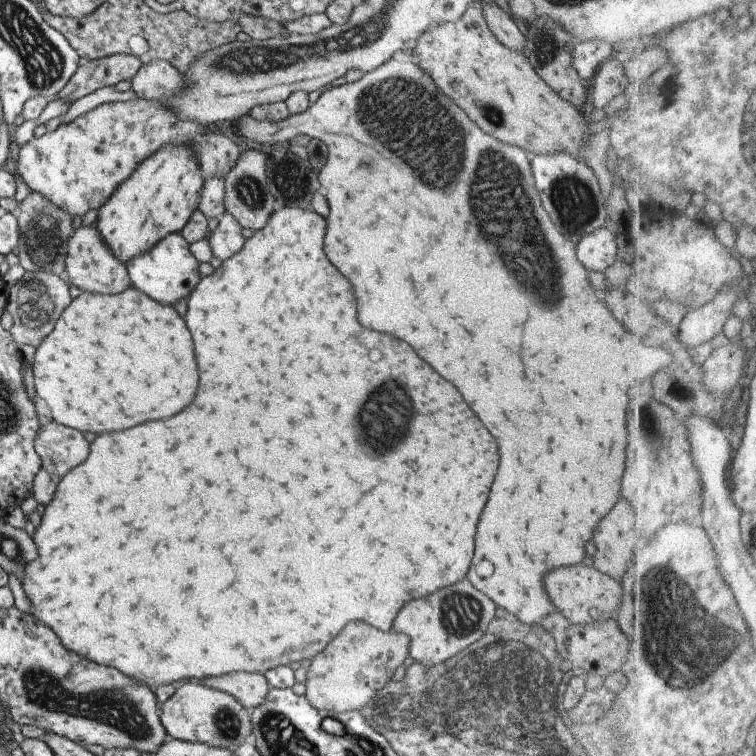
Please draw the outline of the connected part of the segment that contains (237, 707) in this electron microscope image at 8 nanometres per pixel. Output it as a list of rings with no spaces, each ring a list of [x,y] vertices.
[[[194,681],[175,690],[172,696],[160,704],[159,715],[167,734],[174,739],[234,750],[252,737],[253,724],[249,709],[231,694]]]

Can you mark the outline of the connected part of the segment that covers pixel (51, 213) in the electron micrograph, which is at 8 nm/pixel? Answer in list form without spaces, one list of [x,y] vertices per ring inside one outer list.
[[[34,191],[19,203],[16,217],[21,234],[20,242],[17,244],[15,251],[19,258],[19,264],[26,271],[46,271],[64,278],[66,276],[67,244],[69,238],[73,235],[73,218],[65,210],[49,203],[40,193]]]

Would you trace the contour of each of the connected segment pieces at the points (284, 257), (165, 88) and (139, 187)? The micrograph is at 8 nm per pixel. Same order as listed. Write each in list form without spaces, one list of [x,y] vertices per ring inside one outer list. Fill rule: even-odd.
[[[283,206],[283,207],[276,207],[276,209],[275,209],[275,210],[274,210],[274,212],[273,212],[273,213],[272,213],[272,214],[271,214],[271,215],[270,215],[270,218],[269,218],[269,219],[268,219],[268,222],[267,222],[267,223],[266,223],[266,226],[264,226],[264,228],[262,228],[262,230],[259,230],[259,231],[255,231],[255,232],[254,232],[254,235],[253,235],[253,236],[252,236],[252,237],[250,237],[250,238],[248,238],[248,239],[246,239],[246,240],[245,240],[245,243],[244,243],[244,246],[243,246],[243,247],[242,247],[242,250],[240,250],[240,252],[237,252],[237,253],[236,253],[236,254],[234,254],[234,256],[231,256],[231,257],[230,257],[230,258],[228,258],[228,260],[225,260],[225,261],[224,261],[224,262],[223,262],[223,263],[222,263],[222,266],[220,266],[220,267],[218,267],[218,268],[217,268],[217,269],[214,269],[214,270],[213,270],[213,273],[211,273],[211,274],[210,274],[210,275],[208,275],[208,276],[206,276],[206,277],[204,277],[204,278],[201,278],[201,281],[200,281],[200,282],[199,282],[199,283],[198,283],[198,284],[197,284],[197,287],[196,287],[196,288],[195,288],[195,289],[194,289],[194,290],[193,290],[193,291],[192,291],[192,292],[191,292],[191,293],[190,293],[190,294],[189,294],[189,297],[188,297],[188,302],[187,302],[187,305],[188,305],[188,308],[187,308],[187,310],[186,310],[186,316],[185,316],[185,317],[184,317],[184,320],[186,320],[186,324],[188,324],[188,328],[190,328],[190,332],[192,332],[192,338],[194,338],[194,350],[196,350],[196,360],[198,360],[198,370],[200,370],[200,386],[198,386],[198,394],[196,394],[196,398],[194,398],[194,402],[192,402],[192,404],[190,404],[190,406],[188,406],[188,408],[186,408],[186,410],[184,410],[184,412],[180,412],[180,414],[176,414],[176,416],[172,416],[172,418],[170,418],[170,420],[158,420],[158,422],[146,422],[146,424],[140,424],[140,426],[136,426],[136,428],[132,428],[132,430],[126,430],[126,432],[112,432],[112,434],[102,434],[102,436],[98,436],[98,438],[96,438],[96,440],[94,440],[94,442],[92,442],[92,446],[90,446],[90,456],[88,456],[88,458],[86,458],[86,462],[82,462],[82,464],[80,464],[80,466],[77,466],[77,467],[76,467],[76,468],[73,468],[73,469],[72,469],[72,470],[71,470],[71,471],[70,471],[70,472],[68,472],[68,474],[66,474],[66,476],[65,476],[65,477],[64,477],[64,478],[62,478],[62,480],[61,480],[61,481],[60,481],[60,482],[59,482],[59,485],[58,485],[58,486],[57,486],[57,491],[56,491],[56,492],[55,492],[55,497],[54,497],[54,498],[53,498],[53,499],[52,499],[52,502],[51,502],[51,503],[50,503],[50,504],[49,504],[49,505],[48,505],[48,506],[47,506],[47,507],[46,507],[46,508],[45,508],[45,512],[44,512],[44,515],[43,515],[43,516],[42,516],[42,517],[41,517],[41,520],[42,520],[42,522],[41,522],[41,526],[40,526],[40,527],[39,527],[39,528],[38,528],[38,529],[36,529],[36,531],[35,531],[35,534],[34,534],[34,536],[33,536],[33,537],[32,537],[32,538],[33,538],[33,539],[34,539],[34,542],[35,542],[35,543],[36,543],[36,546],[37,546],[37,549],[38,549],[38,558],[35,558],[35,559],[34,559],[34,560],[33,560],[33,561],[32,561],[32,562],[31,562],[31,563],[28,563],[28,564],[27,564],[27,567],[26,567],[26,568],[25,568],[25,575],[24,575],[24,576],[23,576],[23,578],[22,578],[22,582],[21,582],[21,583],[22,583],[22,585],[23,585],[23,588],[24,588],[24,592],[25,592],[25,593],[26,593],[26,594],[27,594],[27,596],[28,596],[28,598],[29,598],[29,599],[30,599],[30,602],[32,602],[32,606],[34,606],[34,610],[33,610],[33,613],[32,613],[32,614],[33,614],[33,615],[34,615],[34,616],[35,616],[35,617],[36,617],[36,618],[37,618],[37,619],[38,619],[38,620],[39,620],[39,621],[40,621],[40,622],[41,622],[41,623],[44,623],[44,624],[45,624],[45,625],[46,625],[46,626],[47,626],[47,627],[50,627],[50,628],[51,628],[51,629],[52,629],[52,630],[53,630],[53,631],[54,631],[54,632],[55,632],[55,633],[56,633],[56,634],[57,634],[57,635],[58,635],[58,636],[59,636],[59,639],[60,639],[60,640],[61,640],[61,641],[62,641],[62,644],[63,644],[63,646],[64,646],[64,647],[66,647],[66,648],[67,648],[67,649],[68,649],[68,650],[71,650],[71,651],[74,651],[74,652],[75,652],[75,653],[78,653],[78,654],[79,654],[79,655],[82,655],[82,656],[83,656],[83,657],[86,657],[86,658],[89,658],[89,659],[90,659],[90,660],[91,660],[91,661],[94,661],[94,662],[97,662],[97,663],[98,663],[98,664],[101,664],[101,665],[106,665],[106,666],[114,666],[114,668],[117,668],[117,669],[118,669],[118,670],[119,670],[119,671],[120,671],[120,672],[123,672],[123,674],[124,674],[124,675],[126,675],[126,676],[127,676],[127,677],[130,677],[130,678],[131,678],[131,679],[134,679],[134,680],[135,680],[135,681],[138,681],[138,682],[139,682],[139,683],[144,683],[144,684],[147,684],[147,685],[148,685],[148,686],[149,686],[149,687],[150,687],[150,688],[157,688],[157,687],[158,687],[158,686],[160,686],[160,685],[162,685],[162,684],[170,684],[170,683],[172,683],[172,682],[176,682],[176,680],[178,680],[178,679],[180,679],[180,680],[182,680],[182,678],[199,678],[199,679],[203,679],[203,678],[206,678],[206,677],[211,677],[211,676],[218,676],[218,675],[225,675],[225,674],[228,674],[228,673],[233,673],[233,672],[238,672],[238,671],[246,671],[246,672],[249,672],[249,673],[263,673],[263,674],[264,674],[264,673],[265,673],[265,672],[266,672],[266,671],[267,671],[267,670],[270,670],[270,669],[273,669],[273,668],[274,668],[274,667],[277,667],[277,666],[280,666],[280,665],[290,665],[290,664],[292,664],[292,662],[296,662],[296,660],[298,660],[298,661],[299,661],[299,662],[300,662],[300,661],[301,661],[301,660],[304,660],[304,658],[312,658],[312,657],[313,657],[313,656],[314,656],[314,655],[317,655],[317,654],[318,654],[318,653],[319,653],[319,652],[322,652],[322,649],[323,649],[323,648],[326,648],[326,644],[328,644],[328,642],[330,642],[330,640],[334,640],[334,636],[338,636],[338,632],[340,632],[340,630],[342,630],[342,628],[344,628],[344,626],[346,626],[346,624],[348,624],[348,622],[352,622],[352,620],[362,620],[362,622],[368,622],[368,624],[370,624],[370,626],[374,626],[374,628],[377,628],[377,629],[378,629],[378,630],[381,630],[381,631],[382,631],[382,632],[388,632],[388,631],[389,631],[389,630],[390,630],[390,629],[392,629],[392,628],[393,628],[393,620],[394,620],[394,616],[396,616],[396,614],[398,614],[398,610],[400,610],[400,608],[402,608],[402,606],[404,606],[404,604],[406,604],[406,602],[408,602],[408,600],[414,600],[414,598],[424,598],[424,596],[428,596],[428,594],[432,594],[432,592],[436,592],[436,590],[440,590],[440,588],[444,588],[444,586],[450,586],[450,584],[454,584],[454,582],[458,582],[458,580],[462,580],[462,578],[464,578],[464,576],[466,576],[466,572],[468,572],[468,568],[470,568],[470,562],[472,562],[472,554],[474,554],[474,536],[476,536],[476,524],[478,524],[478,518],[480,518],[480,512],[482,512],[482,508],[484,508],[484,504],[486,504],[486,500],[488,500],[488,492],[490,492],[490,486],[492,486],[492,482],[494,482],[494,476],[496,476],[496,470],[498,470],[498,464],[500,464],[500,462],[498,462],[498,460],[500,460],[500,454],[498,454],[498,446],[496,446],[496,440],[494,440],[494,436],[492,436],[492,434],[490,434],[490,432],[488,432],[488,430],[486,430],[486,428],[484,428],[484,424],[482,424],[482,422],[480,422],[480,420],[478,420],[478,418],[476,418],[476,414],[474,414],[474,412],[472,412],[472,410],[470,410],[470,406],[468,406],[468,404],[466,404],[466,402],[464,402],[464,398],[462,398],[462,396],[460,396],[460,392],[458,392],[458,390],[456,390],[456,388],[454,388],[454,386],[452,386],[452,384],[450,384],[450,382],[446,382],[446,380],[444,380],[444,378],[442,378],[442,376],[440,376],[440,374],[438,374],[438,372],[434,372],[434,368],[432,368],[432,366],[430,366],[430,364],[426,364],[426,362],[424,362],[424,360],[422,360],[422,358],[420,358],[420,356],[418,356],[418,354],[416,354],[416,352],[414,352],[414,350],[412,350],[412,348],[410,348],[410,344],[406,344],[406,342],[404,342],[404,340],[398,340],[398,338],[394,338],[394,336],[388,336],[388,334],[380,334],[380,332],[374,332],[374,330],[368,330],[368,328],[362,328],[362,326],[360,326],[360,322],[358,322],[358,320],[356,320],[356,300],[354,300],[354,294],[352,294],[352,288],[350,288],[350,282],[348,282],[348,280],[346,280],[346,278],[344,278],[344,276],[342,276],[342,274],[340,274],[340,272],[338,272],[338,270],[336,270],[336,268],[334,268],[334,266],[332,266],[332,264],[330,264],[330,262],[328,262],[328,258],[326,258],[326,254],[324,254],[324,252],[322,252],[322,242],[323,242],[323,240],[324,240],[324,232],[325,232],[325,230],[324,230],[324,228],[326,228],[326,219],[325,219],[325,218],[324,218],[324,217],[323,217],[323,216],[320,216],[320,215],[319,215],[319,214],[318,214],[318,213],[317,213],[317,212],[314,212],[314,211],[313,211],[313,210],[312,210],[312,208],[308,208],[308,209],[303,209],[303,208],[298,208],[298,207],[291,207],[291,206]],[[370,422],[376,422],[376,424],[378,424],[378,426],[380,426],[380,422],[388,422],[388,424],[384,424],[384,438],[386,438],[386,440],[382,440],[382,442],[374,442],[374,440],[372,440],[372,438],[370,438],[370,436],[368,436],[368,432],[370,432],[370,430],[368,430],[368,426],[370,426]]]
[[[153,60],[141,66],[131,83],[136,96],[160,100],[180,93],[185,86],[185,76],[168,61]]]
[[[166,145],[159,148],[151,157],[147,157],[135,171],[110,195],[99,208],[94,226],[98,229],[110,252],[125,265],[134,257],[147,253],[158,241],[172,233],[180,233],[188,224],[194,211],[199,208],[201,190],[205,183],[195,149],[189,145]]]

